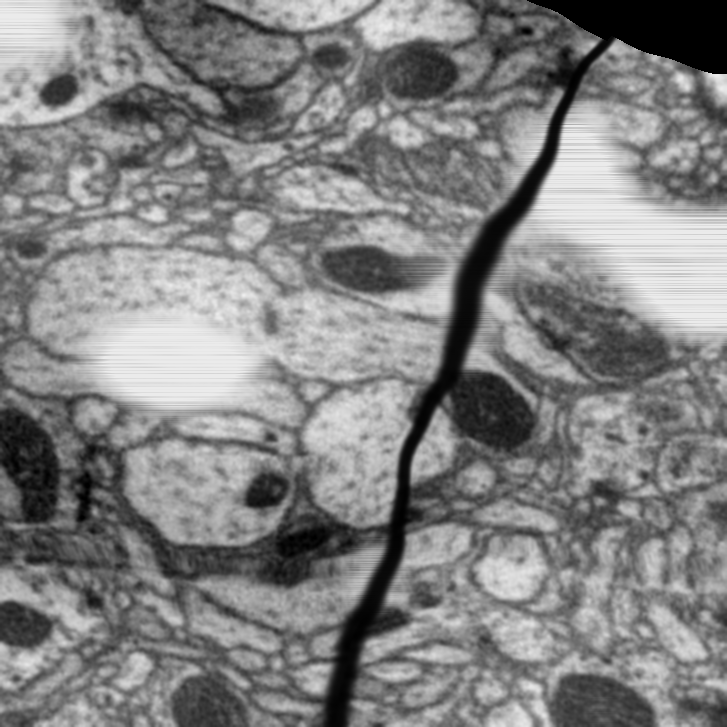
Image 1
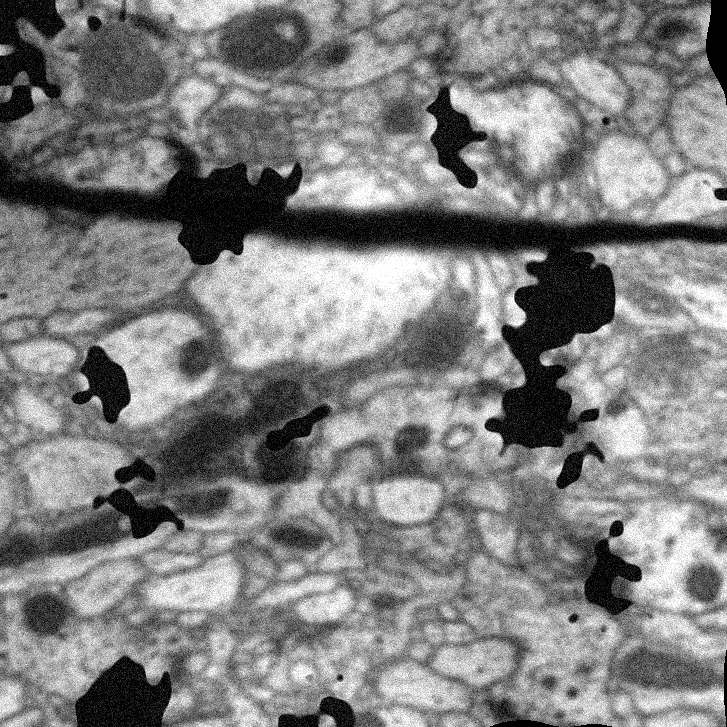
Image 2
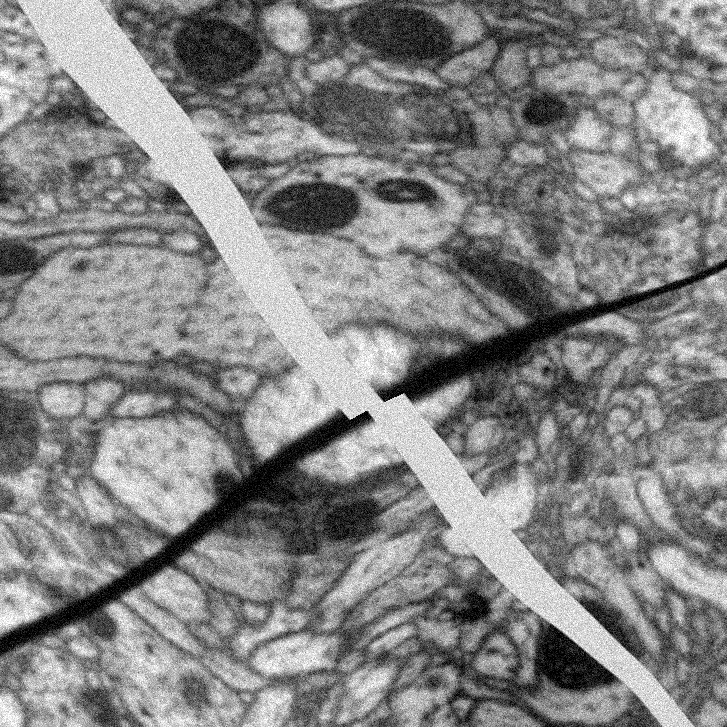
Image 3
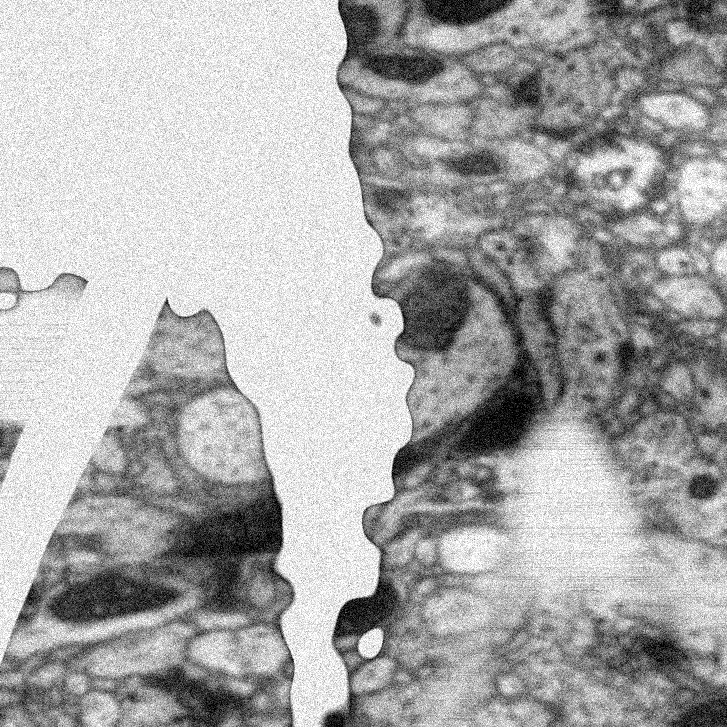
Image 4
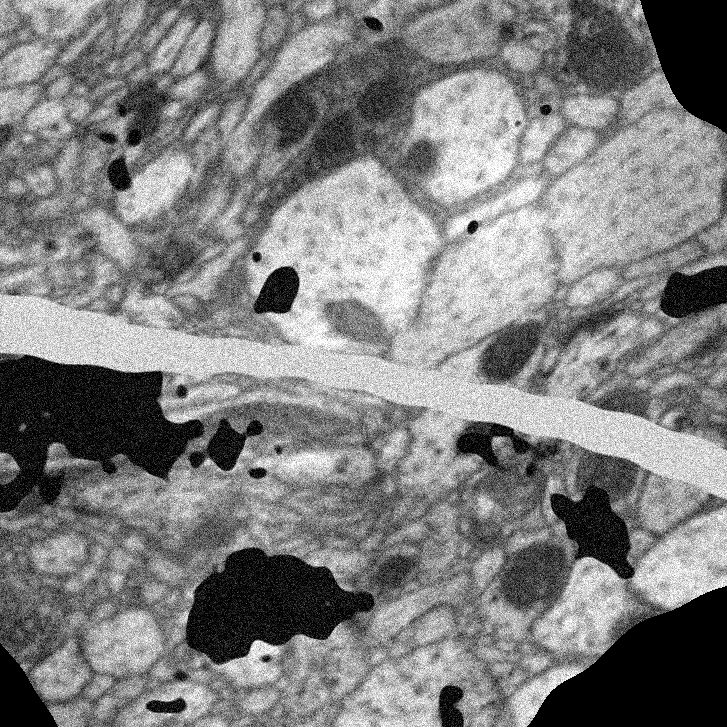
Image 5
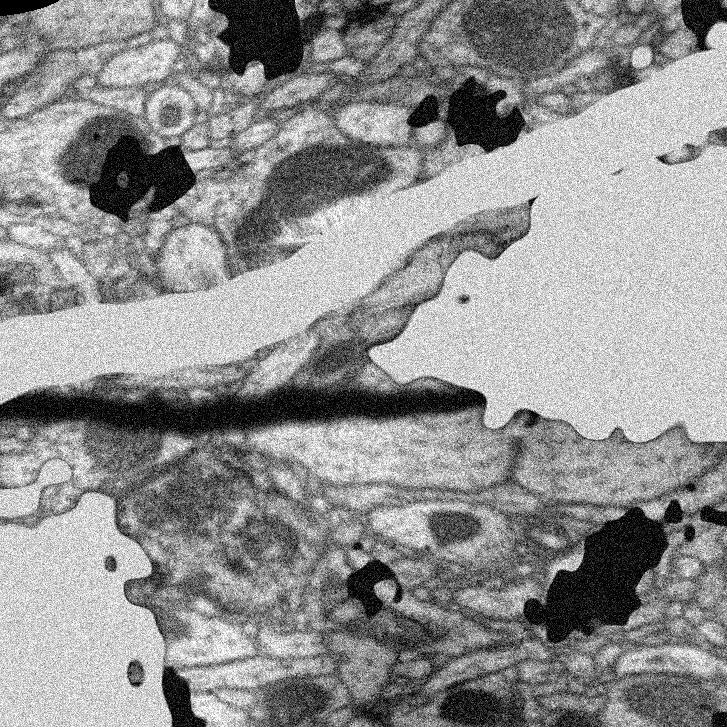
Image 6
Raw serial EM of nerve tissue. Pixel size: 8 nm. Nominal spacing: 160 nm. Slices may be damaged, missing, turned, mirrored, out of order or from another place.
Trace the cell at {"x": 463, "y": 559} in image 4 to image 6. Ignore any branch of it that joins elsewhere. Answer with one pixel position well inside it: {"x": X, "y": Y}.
{"x": 192, "y": 256}

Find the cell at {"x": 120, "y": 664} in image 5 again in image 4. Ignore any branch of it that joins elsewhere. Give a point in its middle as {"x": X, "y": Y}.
{"x": 707, "y": 186}

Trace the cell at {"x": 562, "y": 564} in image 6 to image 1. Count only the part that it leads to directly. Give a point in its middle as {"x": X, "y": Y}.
{"x": 251, "y": 224}

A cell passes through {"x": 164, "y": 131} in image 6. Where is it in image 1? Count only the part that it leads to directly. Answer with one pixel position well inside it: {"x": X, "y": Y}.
{"x": 510, "y": 726}

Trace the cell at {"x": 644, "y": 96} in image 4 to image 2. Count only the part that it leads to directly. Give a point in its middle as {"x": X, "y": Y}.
{"x": 593, "y": 78}

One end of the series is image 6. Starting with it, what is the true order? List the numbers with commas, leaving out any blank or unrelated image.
6, 1, 3, 5, 2, 4

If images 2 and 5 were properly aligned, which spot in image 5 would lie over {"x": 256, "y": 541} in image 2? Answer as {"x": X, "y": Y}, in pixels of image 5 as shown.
{"x": 289, "y": 15}

